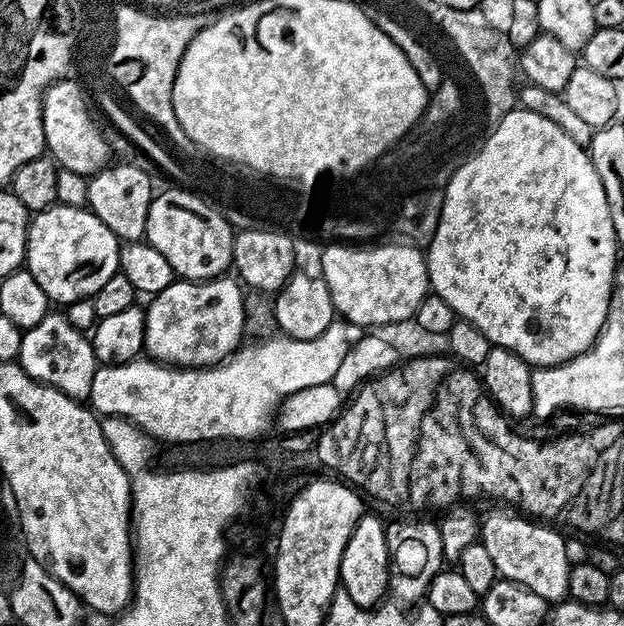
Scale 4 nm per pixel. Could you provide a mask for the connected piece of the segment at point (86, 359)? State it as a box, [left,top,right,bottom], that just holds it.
[17,311,99,402]

